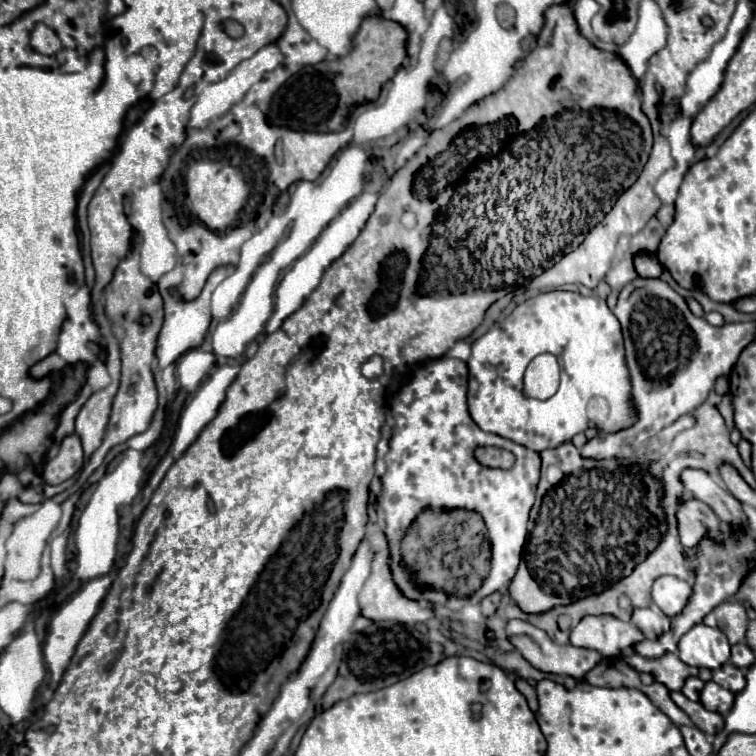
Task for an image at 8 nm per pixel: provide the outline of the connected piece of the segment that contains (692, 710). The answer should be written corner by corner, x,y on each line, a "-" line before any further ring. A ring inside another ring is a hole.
671,692
671,700
691,718
691,722
703,730
705,734
717,734
719,730
723,730
725,722
723,716
717,712
709,712
705,710
699,702
691,702
689,698
685,698
681,692

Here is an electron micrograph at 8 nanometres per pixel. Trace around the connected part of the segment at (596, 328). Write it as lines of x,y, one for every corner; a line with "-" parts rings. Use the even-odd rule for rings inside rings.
553,290
525,300
501,324
495,324
487,334
473,342
473,352
467,360
467,366
469,414
475,424
485,432
509,438
537,452
569,442
575,434
591,428
591,424
597,426
601,432
615,432
633,426
637,418
637,410
631,398
631,378
623,350
623,332
619,320
599,296
581,296
579,292
-
543,352
555,354
561,364
559,392
545,402
525,398
519,390
519,386
523,386
523,372
529,360

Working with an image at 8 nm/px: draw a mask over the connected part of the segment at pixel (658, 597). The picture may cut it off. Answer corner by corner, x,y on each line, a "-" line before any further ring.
661,576
653,582
651,596
653,596
653,602
659,606
659,610
669,618
673,618
685,608
691,596
691,584
675,576

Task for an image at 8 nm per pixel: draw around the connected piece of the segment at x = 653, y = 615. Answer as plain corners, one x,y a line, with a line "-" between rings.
639,608
639,610
633,610
633,624
647,638
657,638
665,630
665,618
655,608

